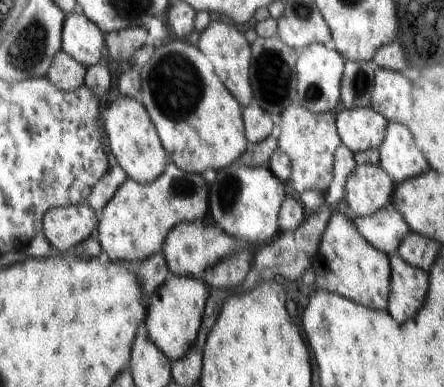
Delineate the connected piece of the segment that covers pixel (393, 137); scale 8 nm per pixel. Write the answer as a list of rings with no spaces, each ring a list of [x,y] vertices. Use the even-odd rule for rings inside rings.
[[[389,122],[379,148],[379,165],[394,184],[428,172],[428,162],[414,144],[408,125]]]

